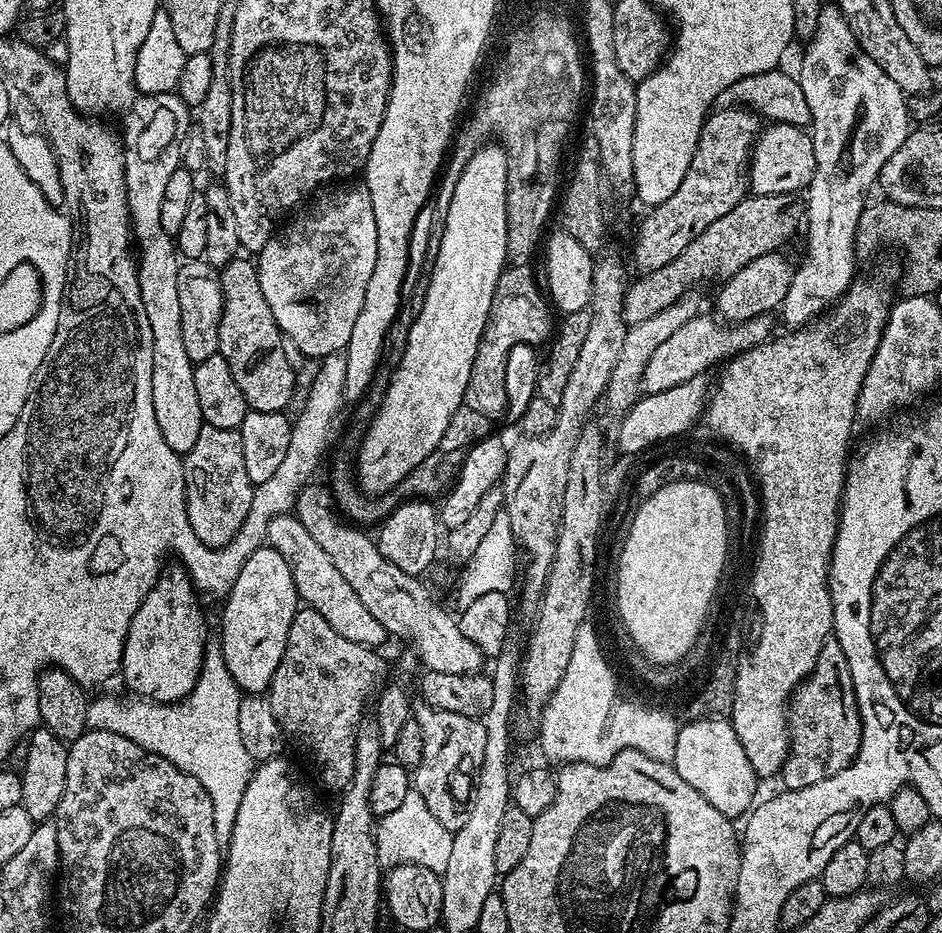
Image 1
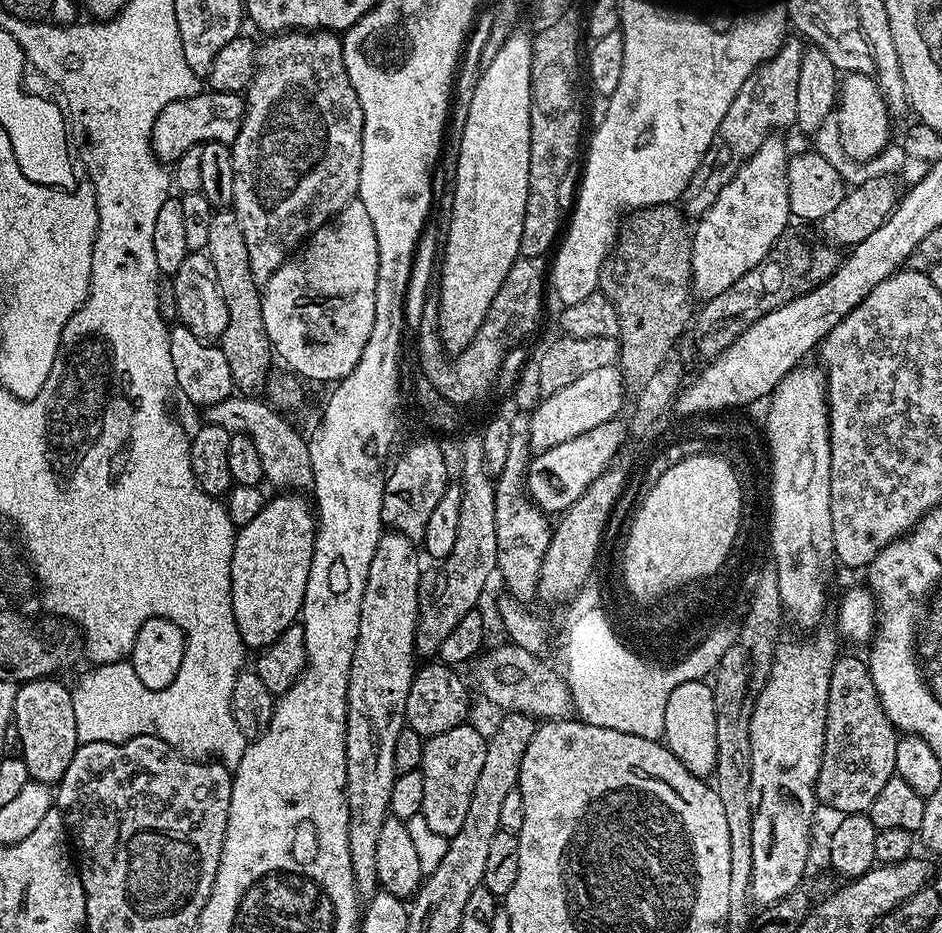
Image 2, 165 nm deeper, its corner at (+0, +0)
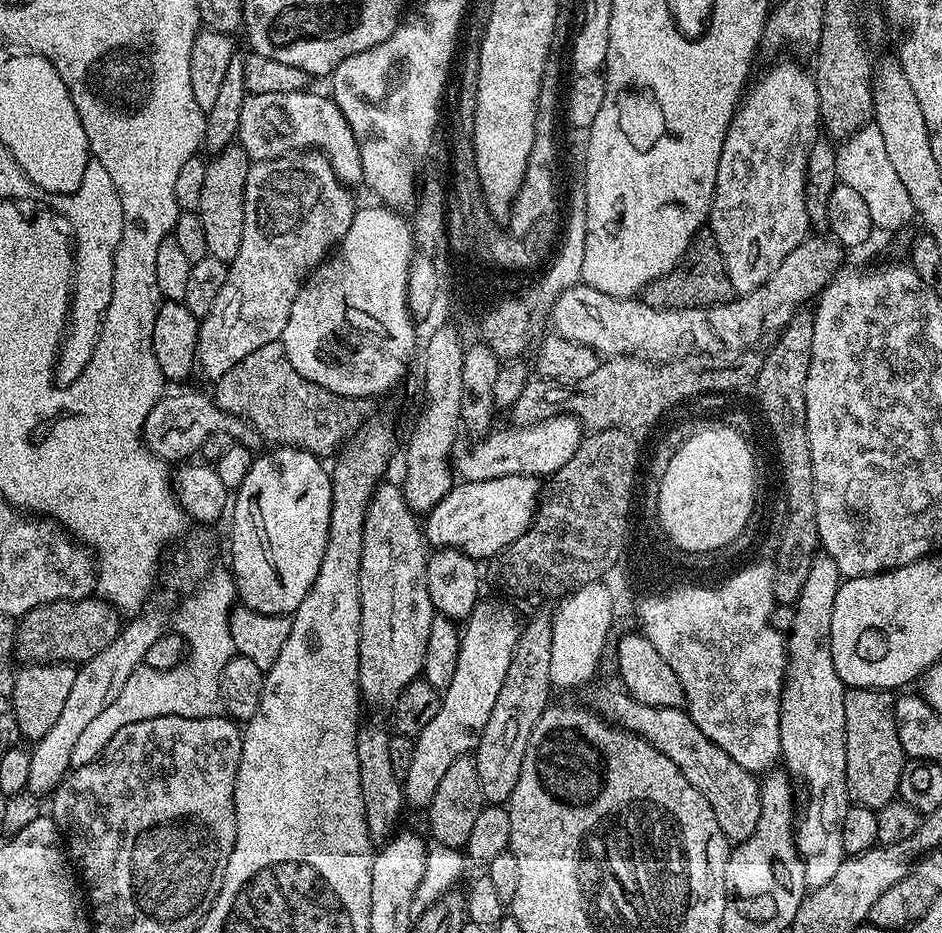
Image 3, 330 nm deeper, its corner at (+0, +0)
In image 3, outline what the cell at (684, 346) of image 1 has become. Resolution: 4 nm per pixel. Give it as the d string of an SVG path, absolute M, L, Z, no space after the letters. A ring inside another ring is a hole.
M557 414L534 425L507 427L501 432L489 431L483 438L475 441L473 448L468 448L461 456L459 453L455 457L454 472L461 481L482 482L507 476L548 478L574 457L582 439L582 425L571 414Z

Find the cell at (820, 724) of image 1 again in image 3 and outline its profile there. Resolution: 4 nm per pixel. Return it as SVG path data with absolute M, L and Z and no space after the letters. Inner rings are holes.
M848 688L846 706L846 786L853 805L873 810L897 799L898 778L906 759L898 742L896 696L883 688Z

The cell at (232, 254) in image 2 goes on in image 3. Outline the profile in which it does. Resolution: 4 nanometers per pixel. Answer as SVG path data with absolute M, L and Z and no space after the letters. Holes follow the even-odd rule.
M236 142L229 144L226 150L215 153L207 161L208 169L206 179L202 182L198 215L206 233L208 255L225 262L232 261L238 254L238 246L242 246L244 191L249 163L249 156Z

